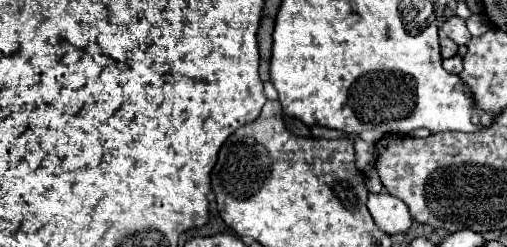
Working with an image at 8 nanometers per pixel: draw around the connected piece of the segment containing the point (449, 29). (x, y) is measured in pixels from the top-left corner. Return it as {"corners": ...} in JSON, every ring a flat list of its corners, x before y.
{"corners":[[450,17,448,21,444,21,444,23,442,23,442,31,444,31,446,37,452,39,456,45,466,45,466,43,472,39,472,35,470,35,468,29,466,29,464,19,460,19,460,17]]}

